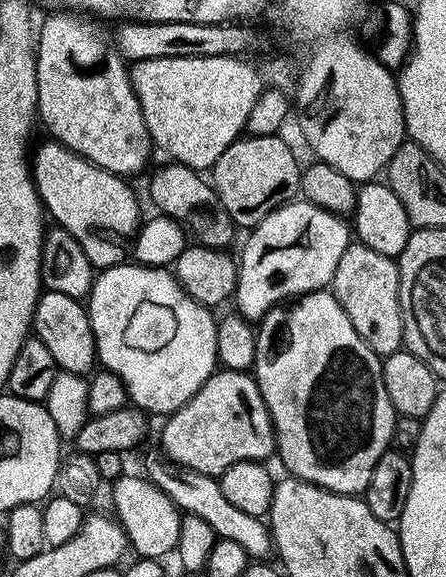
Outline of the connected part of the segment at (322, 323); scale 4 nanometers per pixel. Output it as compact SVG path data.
M331 289L315 290L309 294L301 294L299 298L291 299L269 310L263 318L259 319L256 336L256 360L254 365L254 377L262 396L266 400L266 406L272 416L272 427L276 429L276 450L278 458L284 461L284 466L289 475L301 478L303 482L309 482L315 486L321 486L335 494L363 495L364 489L370 484L370 475L374 473L374 464L392 446L392 433L398 417L394 407L390 404L390 396L386 396L386 384L382 384L382 358L368 347L366 340L354 332L354 324L350 324L350 316L338 304L338 300L332 295Z

